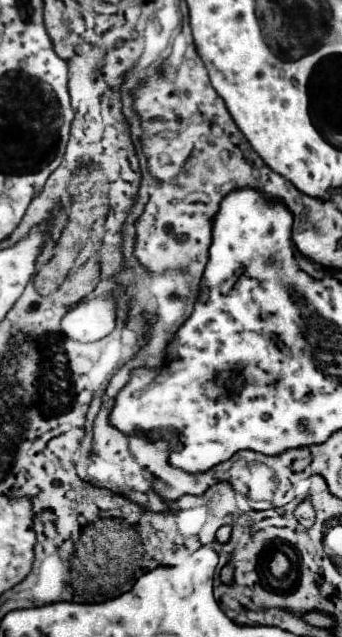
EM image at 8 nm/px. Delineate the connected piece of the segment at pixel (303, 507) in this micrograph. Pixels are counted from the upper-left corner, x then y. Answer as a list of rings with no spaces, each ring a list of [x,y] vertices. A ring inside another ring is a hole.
[[[304,501],[304,503],[300,503],[300,505],[296,507],[294,515],[296,515],[298,523],[300,523],[300,525],[304,525],[306,529],[310,529],[310,527],[314,525],[314,509],[312,509],[310,501]]]

